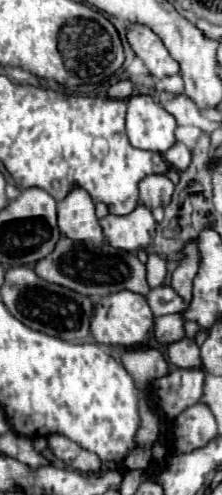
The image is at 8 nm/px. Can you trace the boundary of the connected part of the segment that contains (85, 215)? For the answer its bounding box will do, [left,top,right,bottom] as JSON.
[58,187,104,247]

